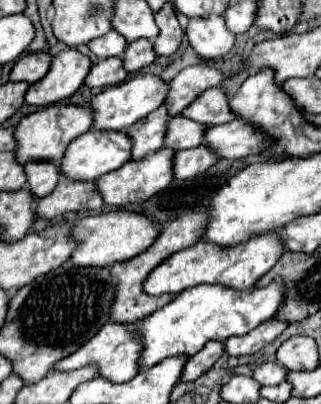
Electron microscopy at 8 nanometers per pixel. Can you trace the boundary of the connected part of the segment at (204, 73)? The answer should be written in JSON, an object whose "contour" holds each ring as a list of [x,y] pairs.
{"contour":[[[205,62],[181,70],[169,82],[169,94],[165,98],[169,112],[173,116],[181,114],[181,110],[185,110],[185,106],[189,106],[193,102],[193,98],[197,98],[199,94],[203,94],[209,88],[219,86],[225,78],[227,76],[221,70],[217,70],[215,66],[207,66]]]}

